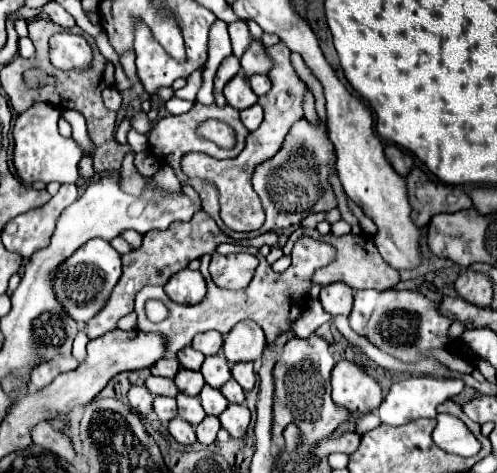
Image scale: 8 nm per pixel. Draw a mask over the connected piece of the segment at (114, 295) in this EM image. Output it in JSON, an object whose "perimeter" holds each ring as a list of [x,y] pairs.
{"perimeter":[[[197,212],[189,222],[175,222],[171,224],[167,230],[153,230],[147,232],[143,236],[143,244],[137,250],[131,250],[127,254],[123,254],[123,276],[117,282],[117,288],[113,288],[105,308],[93,316],[93,320],[89,320],[85,324],[85,334],[89,340],[103,336],[105,332],[111,332],[117,328],[119,318],[127,316],[129,312],[133,312],[133,302],[135,302],[135,294],[145,288],[145,286],[163,286],[175,272],[187,268],[187,264],[195,258],[201,258],[203,254],[213,254],[215,248],[223,242],[235,242],[233,238],[229,238],[227,234],[223,234],[219,230],[219,226],[215,224],[215,220],[207,214],[207,212]]]}

